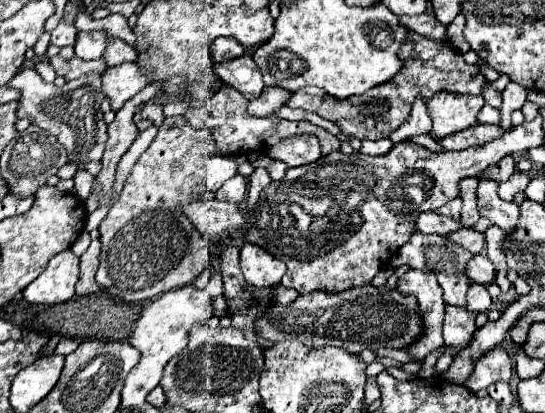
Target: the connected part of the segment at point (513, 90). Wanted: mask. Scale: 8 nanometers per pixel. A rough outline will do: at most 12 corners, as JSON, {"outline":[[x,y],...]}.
{"outline":[[518,83],[502,91],[500,127],[512,127],[510,113],[526,103],[528,91]]}

